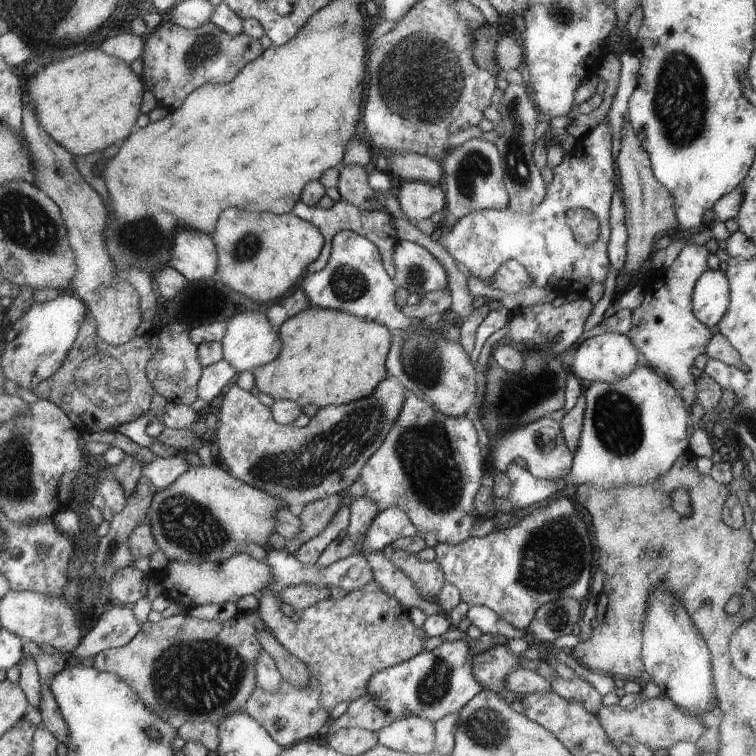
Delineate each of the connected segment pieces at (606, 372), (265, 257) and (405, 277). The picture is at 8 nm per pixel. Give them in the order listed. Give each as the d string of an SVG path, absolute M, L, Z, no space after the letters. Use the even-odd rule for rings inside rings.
M620 333L602 334L584 340L574 352L574 362L569 370L575 377L584 382L616 382L626 378L638 366L638 351L626 335Z
M228 208L211 238L218 248L219 270L215 278L232 290L260 304L284 298L296 286L306 266L319 258L326 245L322 232L312 223L290 214L251 212Z
M398 241L394 251L396 271L395 285L406 288L411 294L431 293L435 291L449 290L450 282L446 282L448 272L442 263L435 258L426 248L419 243L411 241Z

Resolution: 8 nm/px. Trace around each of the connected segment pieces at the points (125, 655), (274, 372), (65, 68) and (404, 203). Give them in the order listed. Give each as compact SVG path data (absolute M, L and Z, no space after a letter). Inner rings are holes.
M239 611L235 618L226 622L202 620L181 613L171 618L162 618L156 623L144 622L140 632L126 646L96 654L94 667L98 671L119 675L139 692L151 711L166 719L176 729L189 721L216 725L226 720L226 716L244 709L248 698L258 688L257 659L263 652L259 634L264 630L271 632L256 612Z
M308 307L286 320L280 326L278 334L283 344L279 357L253 371L256 388L270 395L275 401L292 400L301 408L312 404L318 409L329 405L347 404L374 394L380 382L386 378L384 362L390 348L390 330L380 323L358 318L343 311Z
M88 50L76 54L74 58L51 62L33 74L28 79L26 87L26 95L35 104L39 122L48 135L60 146L79 156L102 152L106 146L128 138L140 114L142 94L144 94L144 84L132 70L130 63L113 58L102 50Z
M405 182L398 190L397 199L404 214L412 222L430 219L430 216L444 208L444 192L440 185L432 186L428 182Z

